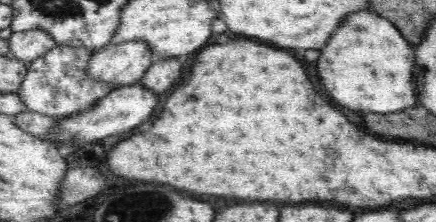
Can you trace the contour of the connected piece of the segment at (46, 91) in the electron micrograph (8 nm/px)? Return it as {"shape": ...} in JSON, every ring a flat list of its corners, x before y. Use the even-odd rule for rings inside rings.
{"shape":[[56,43,50,52,31,61,19,95,33,112,58,120,70,120,80,113,94,110,99,100,105,99,120,84,98,80,89,73,91,60,100,48,84,48]]}

